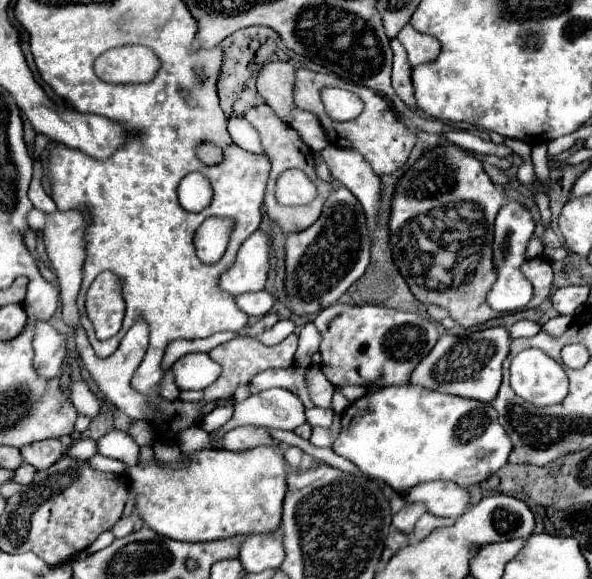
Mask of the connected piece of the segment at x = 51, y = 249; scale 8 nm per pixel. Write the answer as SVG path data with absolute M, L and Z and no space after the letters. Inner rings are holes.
M30 209L28 213L28 227L34 231L40 231L44 235L44 245L46 253L50 257L50 263L54 271L58 273L58 285L60 285L61 307L63 320L76 327L78 325L78 307L76 307L76 295L80 291L80 281L82 281L82 261L84 261L84 251L80 245L80 211L68 211L60 213L42 213L38 209Z

